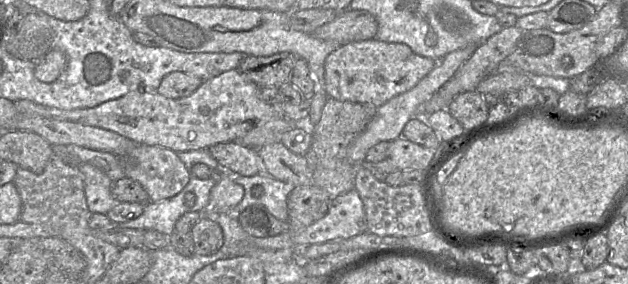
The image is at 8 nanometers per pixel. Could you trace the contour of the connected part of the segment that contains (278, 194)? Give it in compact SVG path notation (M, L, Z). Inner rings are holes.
M260 172L253 176L242 176L230 173L232 179L244 188L242 200L227 212L229 217L238 218L239 214L248 206L261 205L280 221L288 221L287 198L293 188L292 185ZM260 186L263 193L259 197L252 194L253 187Z

